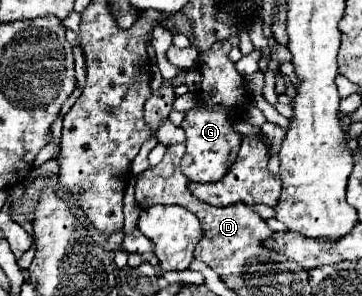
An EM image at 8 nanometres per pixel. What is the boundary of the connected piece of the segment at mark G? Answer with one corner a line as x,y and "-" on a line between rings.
227,39
215,41
209,51
199,53
197,69
201,71
201,93
199,93
199,105
195,109
185,111
185,119
181,123
181,129
187,135
187,151
181,159
181,171
189,181
199,183
211,183
219,181
229,165
233,163
239,145
243,141
243,135
235,131
235,123
243,119
243,109
249,105
249,93
245,89
245,79
237,73
235,63
229,59
231,43

